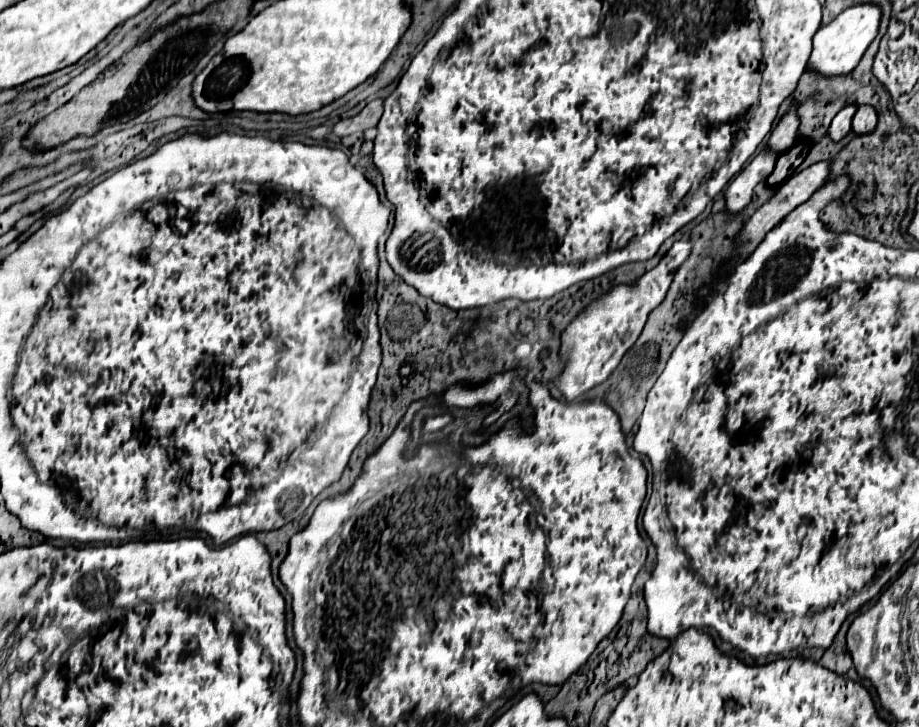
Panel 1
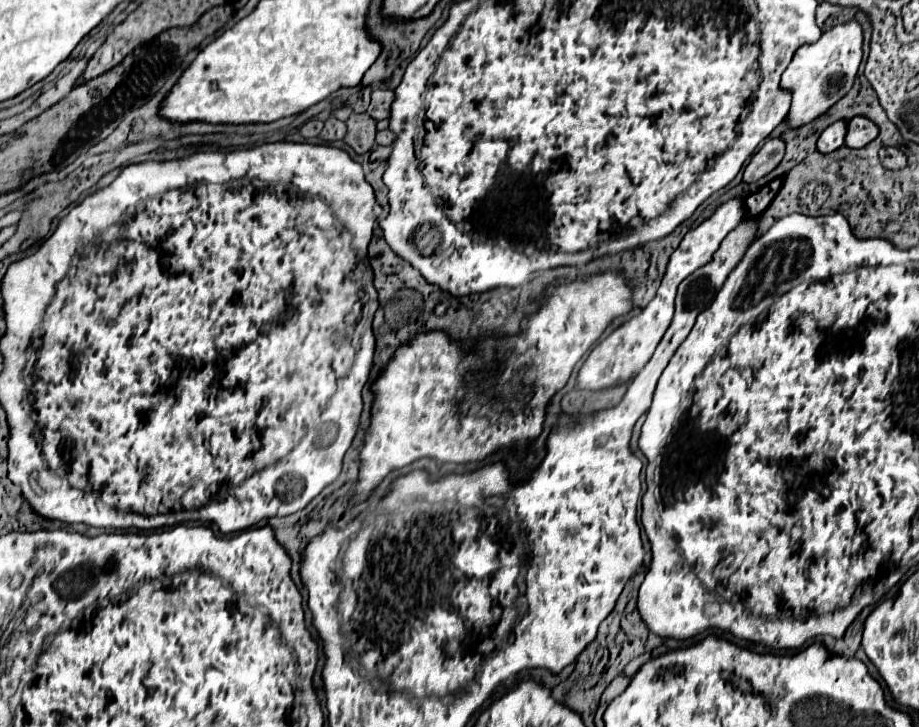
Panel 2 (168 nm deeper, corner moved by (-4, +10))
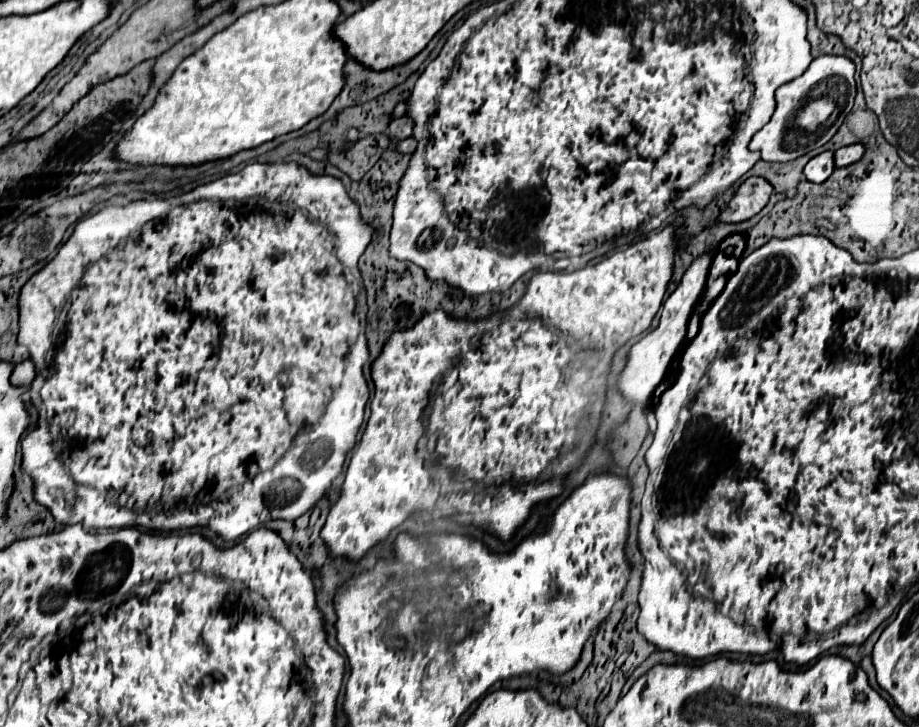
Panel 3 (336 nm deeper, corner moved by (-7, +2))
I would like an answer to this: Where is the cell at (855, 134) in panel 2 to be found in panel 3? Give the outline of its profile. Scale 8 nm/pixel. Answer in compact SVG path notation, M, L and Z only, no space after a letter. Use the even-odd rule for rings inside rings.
M852 144L846 148L840 148L834 152L834 168L842 168L842 166L850 166L854 162L858 162L862 158L862 144Z

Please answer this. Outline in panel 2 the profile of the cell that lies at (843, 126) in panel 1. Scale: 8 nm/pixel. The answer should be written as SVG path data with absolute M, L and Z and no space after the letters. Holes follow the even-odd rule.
M837 120L835 124L831 124L817 142L819 152L833 152L839 146L845 144L845 134L847 134L847 120Z

